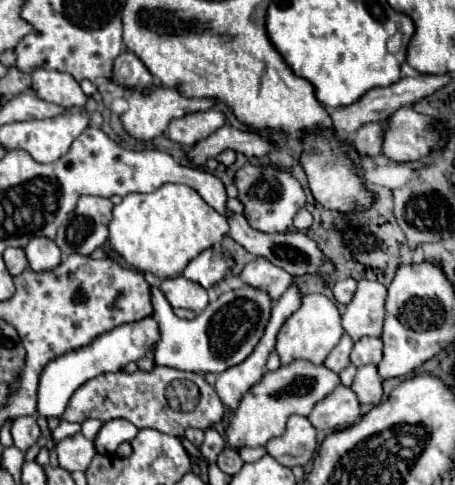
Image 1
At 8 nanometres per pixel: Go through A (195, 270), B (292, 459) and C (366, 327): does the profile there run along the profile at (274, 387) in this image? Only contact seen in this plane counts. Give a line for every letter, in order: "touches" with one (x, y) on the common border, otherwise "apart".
A: apart
B: touches (285, 426)
C: apart

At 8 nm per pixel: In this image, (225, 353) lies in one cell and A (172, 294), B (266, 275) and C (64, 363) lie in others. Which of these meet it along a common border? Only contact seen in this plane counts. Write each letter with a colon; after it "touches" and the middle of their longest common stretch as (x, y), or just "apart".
A: touches (165, 297)
B: touches (262, 290)
C: touches (157, 329)

